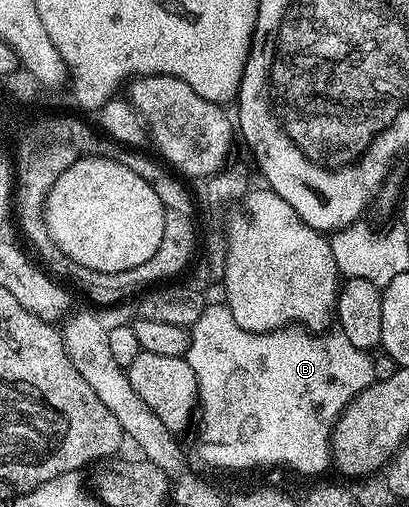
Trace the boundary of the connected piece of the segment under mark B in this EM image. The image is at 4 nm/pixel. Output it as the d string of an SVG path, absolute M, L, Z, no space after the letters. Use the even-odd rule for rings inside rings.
M206 305L203 316L189 330L189 353L187 361L189 367L195 372L199 387L199 422L201 418L201 438L205 441L205 462L209 466L218 466L221 470L249 470L252 466L290 466L297 474L321 474L325 469L330 469L331 455L329 453L329 437L332 434L337 417L345 410L347 404L355 395L377 381L379 371L373 363L372 353L360 350L347 340L342 332L327 334L321 332L314 336L301 324L290 324L279 330L269 332L249 332L235 324L235 316L231 316L228 305Z

